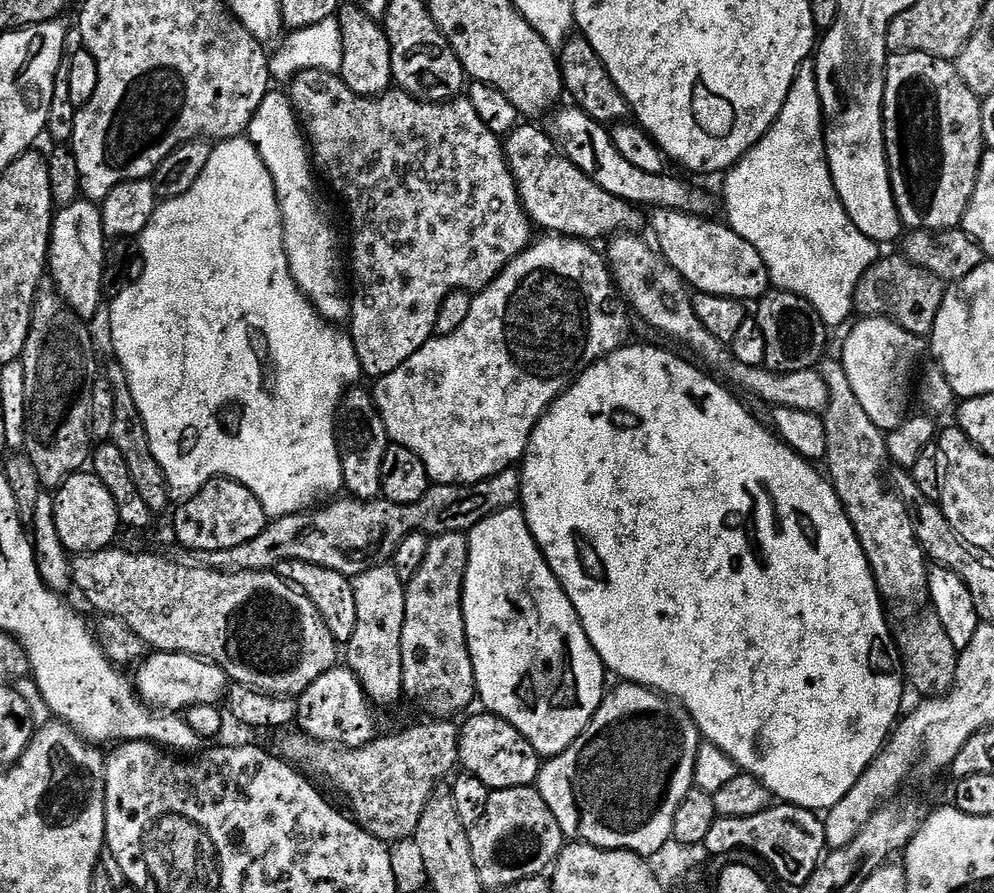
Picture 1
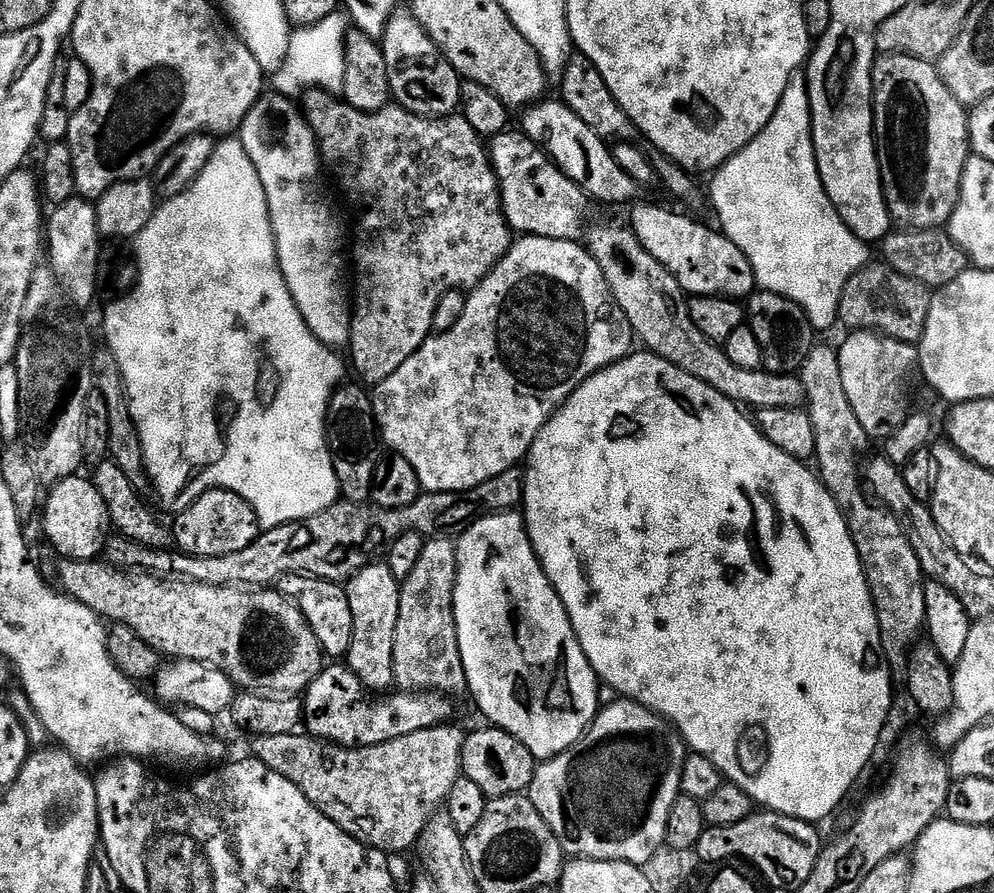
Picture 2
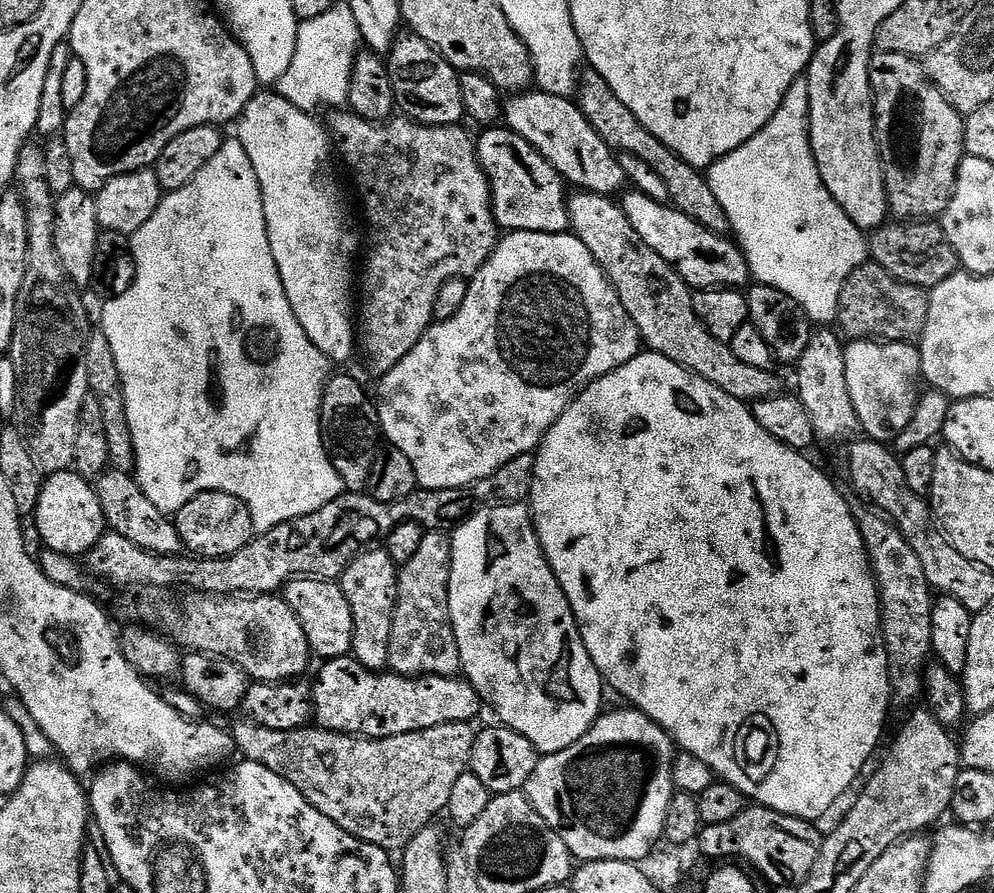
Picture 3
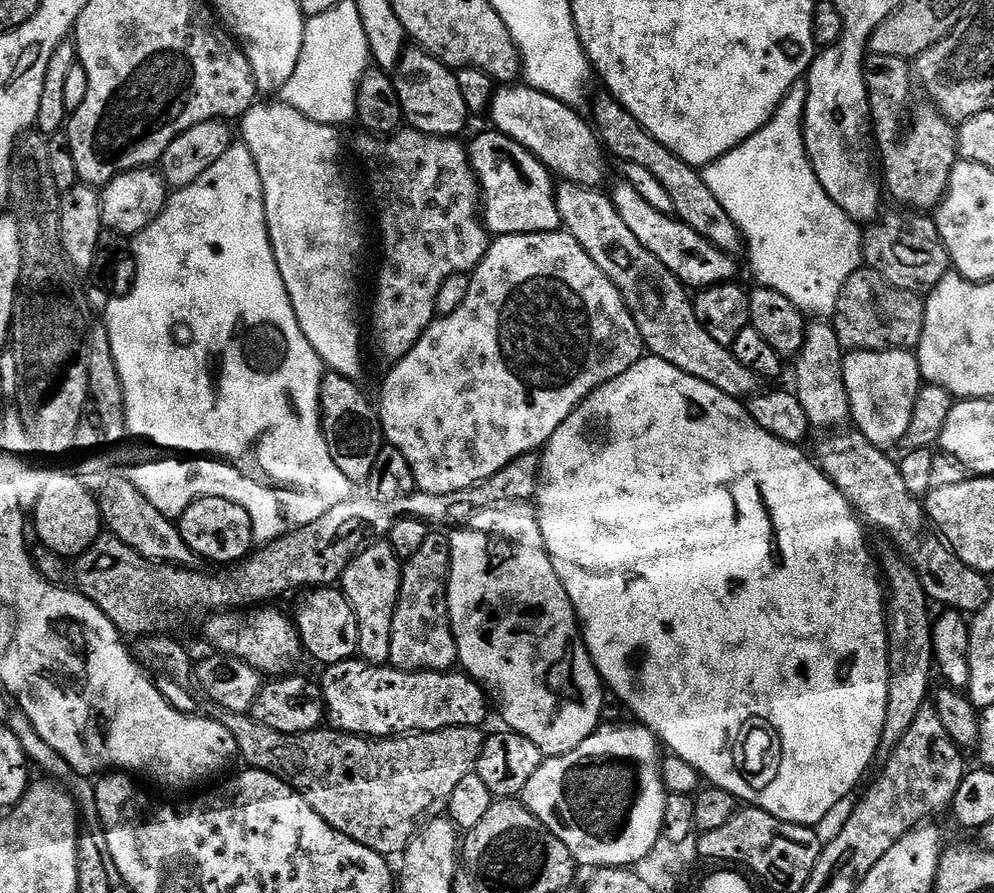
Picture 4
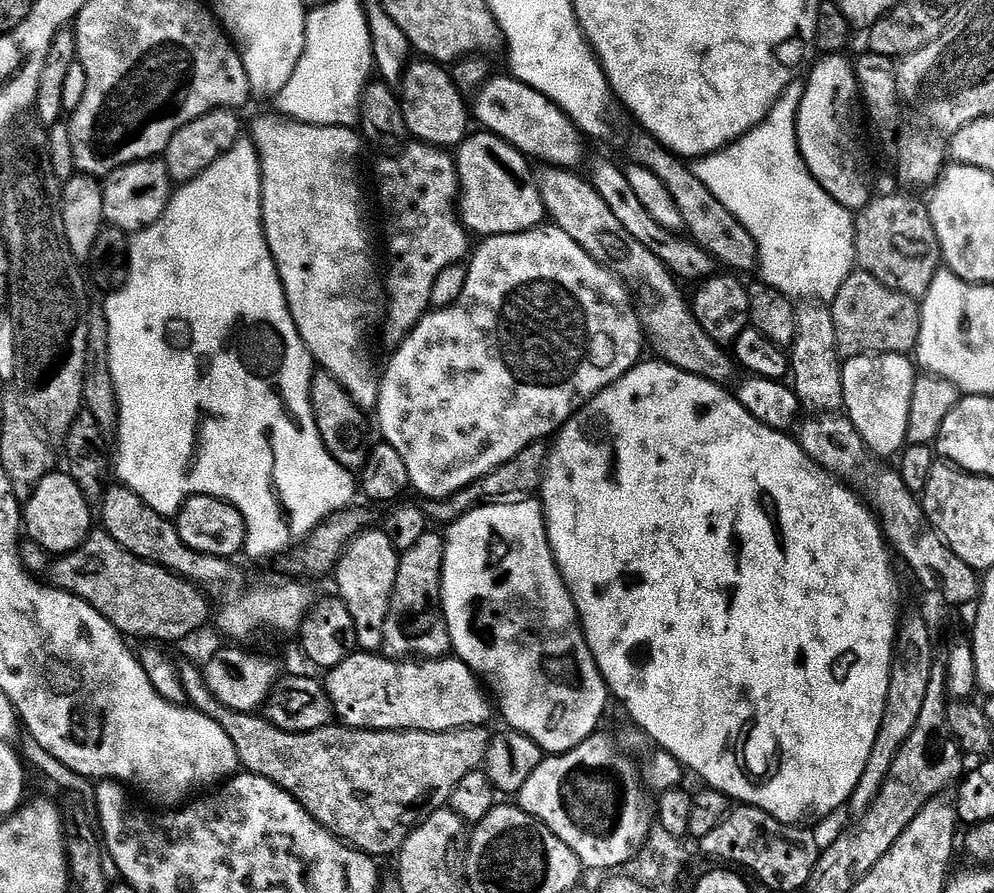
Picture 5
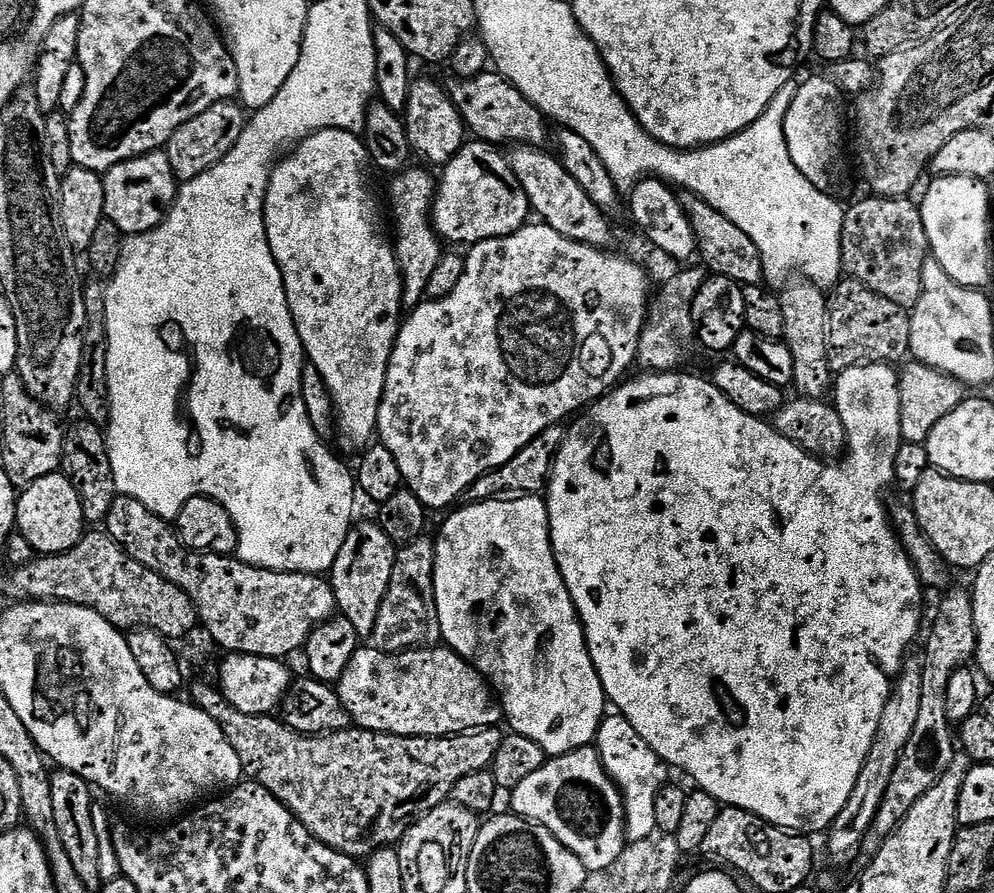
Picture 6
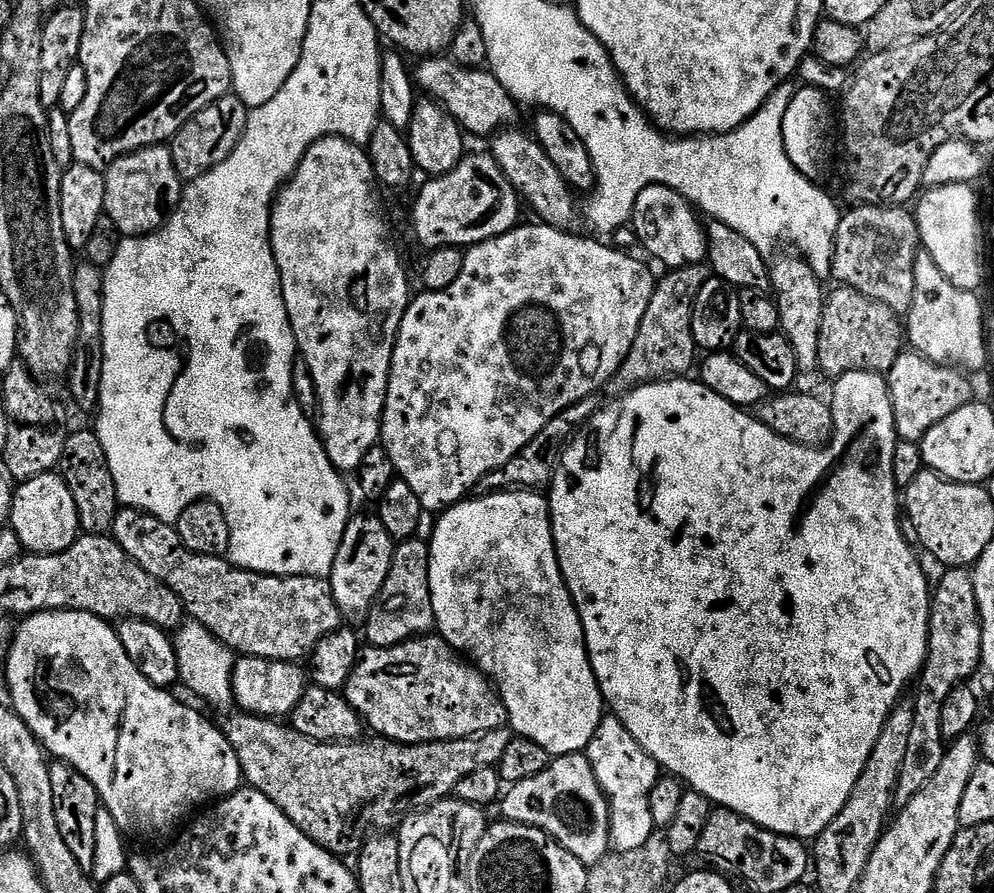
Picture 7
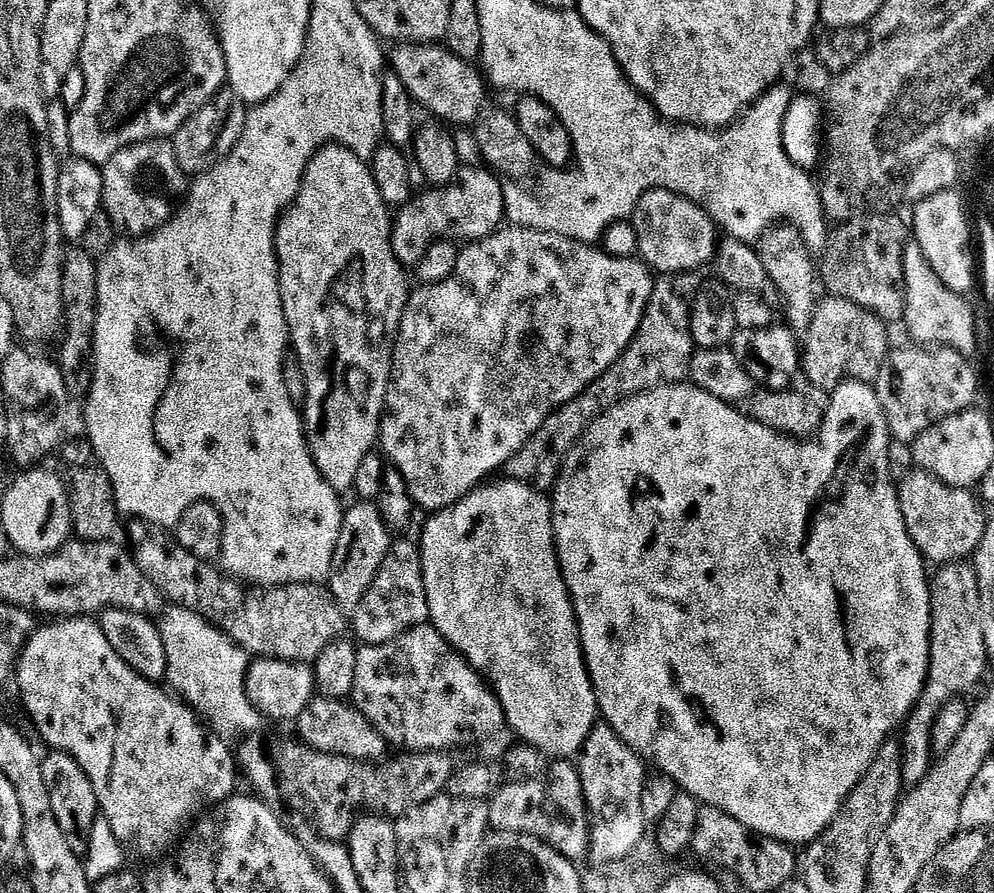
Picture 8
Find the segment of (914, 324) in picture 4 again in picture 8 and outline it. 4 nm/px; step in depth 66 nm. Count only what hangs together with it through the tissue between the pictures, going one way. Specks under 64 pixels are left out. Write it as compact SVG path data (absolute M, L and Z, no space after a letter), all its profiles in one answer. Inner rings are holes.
M825 295L802 340L803 375L808 375L813 389L834 390L846 380L875 381L890 355L888 328L869 308L841 296Z

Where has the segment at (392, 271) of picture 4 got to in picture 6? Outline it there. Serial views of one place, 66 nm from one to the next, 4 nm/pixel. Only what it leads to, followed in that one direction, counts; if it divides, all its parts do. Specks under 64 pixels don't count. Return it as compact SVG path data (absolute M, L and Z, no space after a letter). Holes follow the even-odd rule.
M409 166L404 171L395 173L391 177L392 185L388 188L388 204L392 207L392 220L396 223L396 261L404 281L403 307L408 310L425 299L430 274L434 274L442 255L442 241L432 227L430 215L438 180L435 175L431 176L427 172L427 167L424 168Z

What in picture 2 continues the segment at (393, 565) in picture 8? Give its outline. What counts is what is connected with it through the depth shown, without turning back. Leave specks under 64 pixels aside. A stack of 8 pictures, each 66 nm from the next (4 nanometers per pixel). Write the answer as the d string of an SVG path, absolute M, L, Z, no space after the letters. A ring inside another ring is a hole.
M444 534L425 539L422 556L418 558L418 562L400 586L398 630L394 630L394 670L395 683L404 690L443 690L445 693L452 694L455 688L463 689L466 684L454 618L454 586L458 558L456 544L448 539L449 537Z

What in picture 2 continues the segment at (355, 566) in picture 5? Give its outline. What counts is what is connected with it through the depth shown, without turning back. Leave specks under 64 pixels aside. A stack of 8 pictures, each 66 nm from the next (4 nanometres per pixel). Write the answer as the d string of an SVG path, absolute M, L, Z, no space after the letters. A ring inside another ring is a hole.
M368 562L359 568L353 576L346 581L346 591L350 602L350 614L354 614L354 634L350 642L350 650L346 657L347 667L358 674L361 681L374 688L374 686L391 687L396 679L394 670L394 630L398 630L398 606L400 605L401 581L389 570L387 563Z

